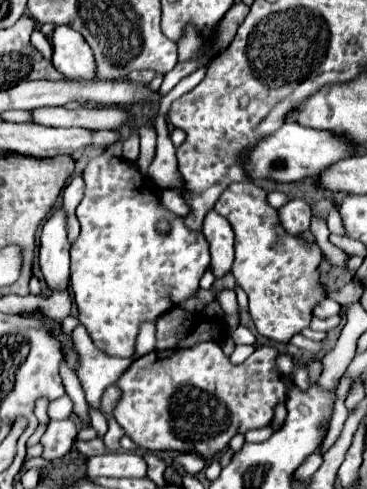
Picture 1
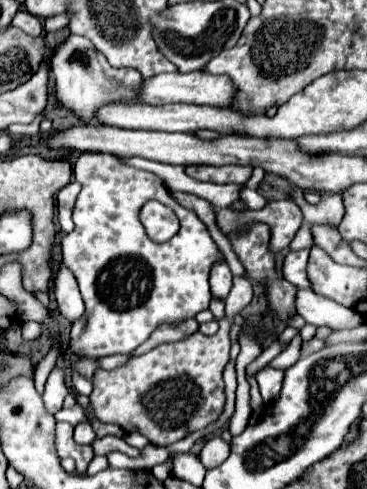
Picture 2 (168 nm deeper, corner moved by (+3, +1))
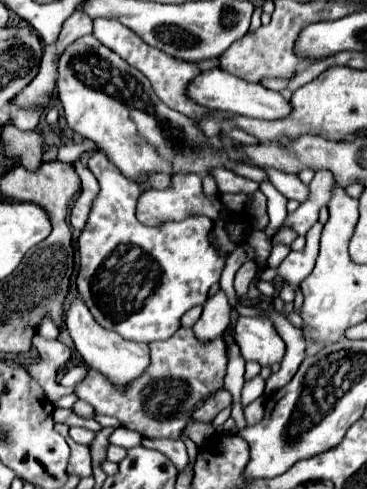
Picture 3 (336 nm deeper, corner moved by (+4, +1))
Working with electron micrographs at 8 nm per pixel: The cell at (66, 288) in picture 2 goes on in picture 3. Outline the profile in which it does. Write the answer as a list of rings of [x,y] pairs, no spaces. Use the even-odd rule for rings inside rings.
[[[80,298],[74,300],[66,312],[66,330],[70,332],[70,336],[76,344],[76,350],[84,358],[84,362],[90,368],[98,370],[100,374],[104,374],[116,386],[118,392],[124,392],[128,388],[128,384],[134,382],[140,374],[144,374],[144,370],[150,364],[148,344],[126,340],[118,332],[110,332],[110,330],[102,328]]]

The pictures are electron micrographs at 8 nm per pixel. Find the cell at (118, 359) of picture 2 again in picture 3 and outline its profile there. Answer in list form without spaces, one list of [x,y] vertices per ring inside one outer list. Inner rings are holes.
[[[74,366],[74,368],[70,368],[64,376],[62,376],[62,380],[60,380],[60,386],[76,386],[84,376],[86,376],[86,368],[84,366]]]

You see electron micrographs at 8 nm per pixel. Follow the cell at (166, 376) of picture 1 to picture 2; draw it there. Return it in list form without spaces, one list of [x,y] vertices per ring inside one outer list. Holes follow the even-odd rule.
[[[245,276],[233,278],[233,288],[229,296],[225,298],[225,316],[219,320],[219,329],[215,336],[203,336],[201,332],[197,332],[181,342],[161,344],[147,354],[135,356],[125,366],[119,366],[111,372],[97,370],[93,378],[93,392],[89,396],[95,416],[101,422],[113,422],[121,426],[125,432],[139,432],[147,436],[155,446],[175,444],[183,440],[185,436],[193,434],[195,430],[203,430],[209,424],[217,422],[225,406],[225,386],[223,386],[221,374],[225,364],[229,362],[229,346],[231,346],[229,332],[231,332],[235,314],[239,314],[251,302],[251,296],[253,296],[253,290],[251,290],[249,278]]]

